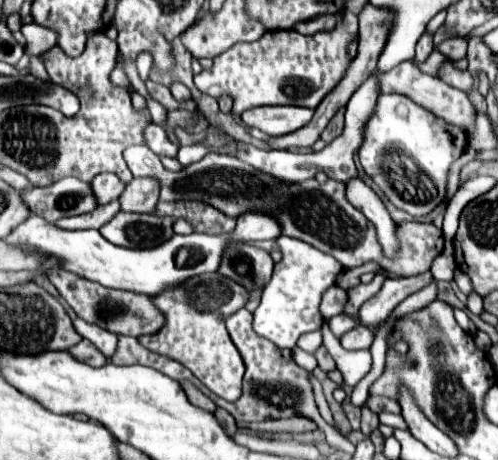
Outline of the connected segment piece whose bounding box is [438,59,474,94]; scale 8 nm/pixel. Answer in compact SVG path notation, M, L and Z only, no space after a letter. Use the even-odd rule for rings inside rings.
M446 59L446 61L440 65L438 79L442 79L444 83L448 83L448 85L452 85L452 87L463 90L468 94L474 84L473 78L469 74L467 70L460 70L458 67L454 67L452 59Z

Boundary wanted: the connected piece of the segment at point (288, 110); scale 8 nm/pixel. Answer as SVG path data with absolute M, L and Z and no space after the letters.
M262 105L248 109L240 115L246 127L256 127L266 135L278 137L292 133L300 127L304 127L312 119L314 111L308 107L296 107L296 105Z

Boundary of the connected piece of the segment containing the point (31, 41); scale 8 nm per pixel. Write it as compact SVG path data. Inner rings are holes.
M38 23L22 25L22 33L26 37L26 49L32 55L42 55L44 51L52 49L58 43L58 33L54 29L42 27Z

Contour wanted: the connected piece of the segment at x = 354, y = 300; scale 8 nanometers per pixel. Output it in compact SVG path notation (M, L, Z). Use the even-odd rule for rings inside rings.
M376 273L370 283L366 283L366 285L360 283L360 285L356 285L356 287L348 289L348 291L346 291L346 293L348 293L348 301L346 301L346 305L344 305L344 313L350 315L350 317L358 315L362 303L368 301L376 291L380 291L380 287L382 287L384 283L384 277L386 277L384 273Z

